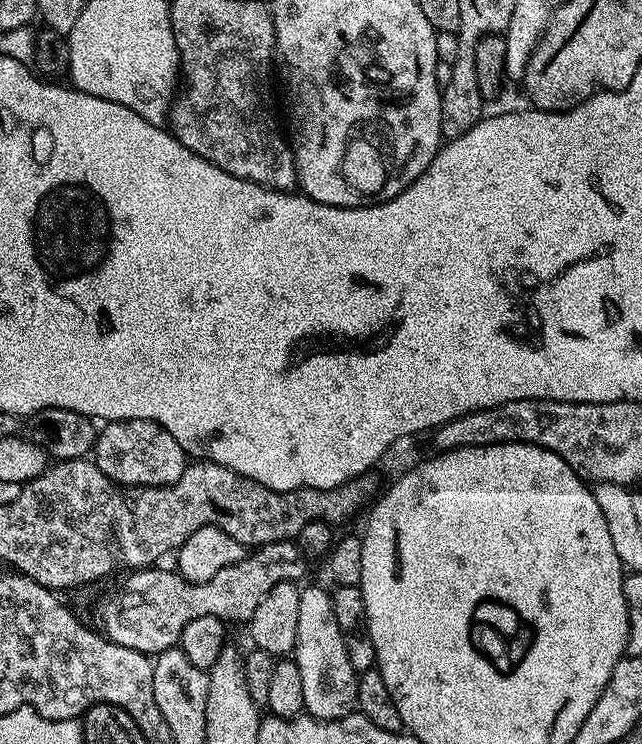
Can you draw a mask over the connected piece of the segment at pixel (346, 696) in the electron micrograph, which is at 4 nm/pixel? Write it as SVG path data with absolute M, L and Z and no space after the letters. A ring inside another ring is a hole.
M300 588L298 602L298 638L294 659L298 674L302 674L304 712L316 720L341 720L357 707L356 681L358 673L350 666L346 642L334 618L334 606L329 589Z

